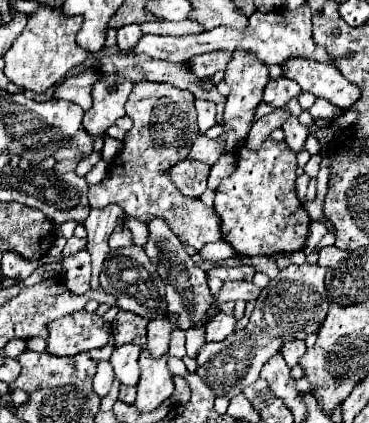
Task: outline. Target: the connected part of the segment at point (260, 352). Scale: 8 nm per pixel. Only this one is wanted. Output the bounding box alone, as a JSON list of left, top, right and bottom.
[197,265,329,399]

